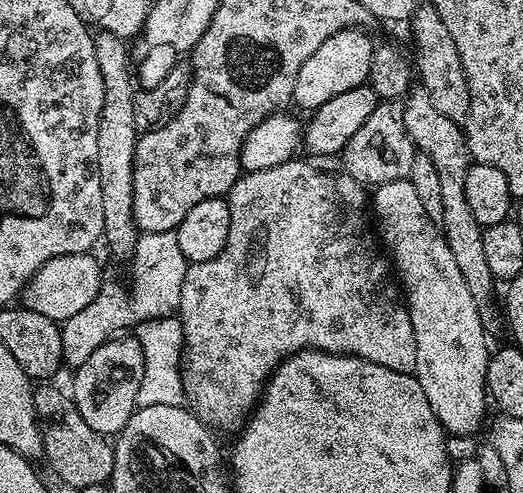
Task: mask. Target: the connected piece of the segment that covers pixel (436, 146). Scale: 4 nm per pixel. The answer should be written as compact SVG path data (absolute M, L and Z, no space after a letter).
M411 87L404 103L404 126L414 139L415 149L427 152L436 165L440 178L440 191L444 201L444 214L440 221L440 231L446 237L448 250L452 250L452 258L456 258L456 266L460 266L460 274L464 274L464 282L468 282L468 290L472 290L472 298L478 304L478 313L487 333L494 334L500 324L500 312L490 305L494 296L496 281L492 270L488 270L488 257L484 255L482 241L482 225L472 218L472 209L468 206L468 198L464 198L464 178L471 166L470 154L466 150L466 133L459 121L444 118L440 110L432 104L432 98L425 88Z

